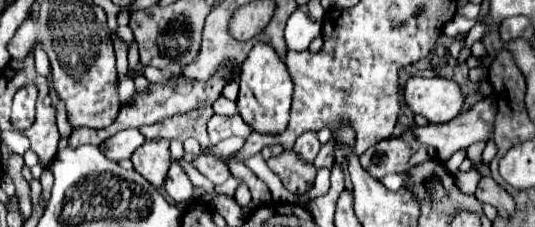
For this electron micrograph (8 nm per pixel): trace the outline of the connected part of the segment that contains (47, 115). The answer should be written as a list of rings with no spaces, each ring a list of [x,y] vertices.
[[[37,75],[37,79],[33,79],[33,83],[38,88],[37,119],[23,133],[29,137],[31,149],[35,149],[35,153],[41,157],[41,165],[49,167],[49,163],[53,161],[53,157],[57,153],[57,143],[59,143],[59,131],[55,125],[55,109],[43,105],[45,96],[49,94],[47,79]]]

